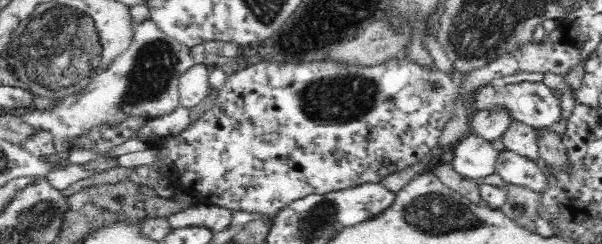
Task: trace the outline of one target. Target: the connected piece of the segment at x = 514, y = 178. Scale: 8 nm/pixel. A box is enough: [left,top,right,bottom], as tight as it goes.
[495,151,546,192]

